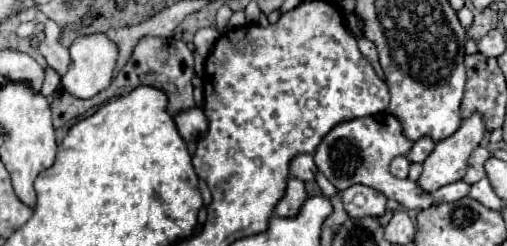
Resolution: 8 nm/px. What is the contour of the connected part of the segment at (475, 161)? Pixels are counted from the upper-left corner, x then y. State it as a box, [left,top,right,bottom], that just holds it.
[464,146,490,184]

